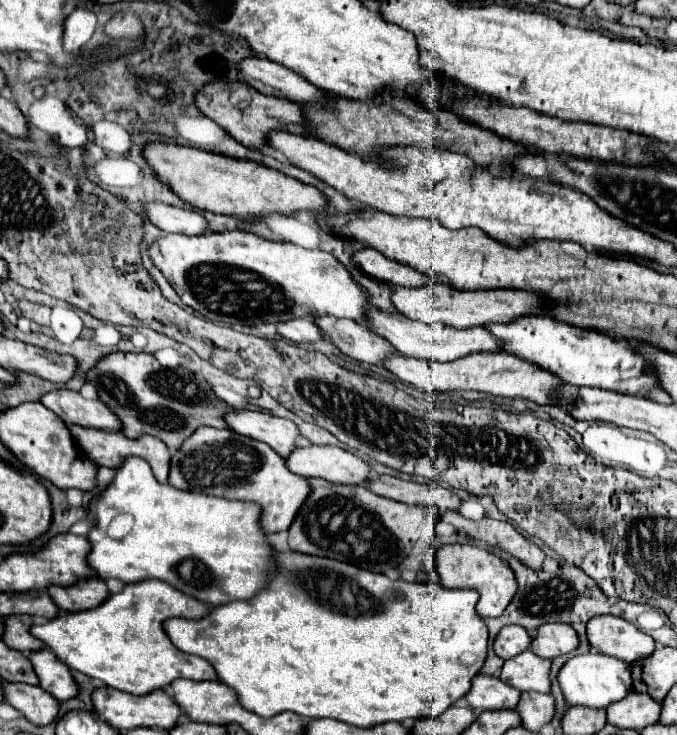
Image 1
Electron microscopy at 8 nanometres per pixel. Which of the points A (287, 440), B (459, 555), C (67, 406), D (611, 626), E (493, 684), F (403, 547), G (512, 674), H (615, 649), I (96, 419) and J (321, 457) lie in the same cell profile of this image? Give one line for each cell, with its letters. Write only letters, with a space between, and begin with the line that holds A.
A
B
C I
D H
E
F
G
J

